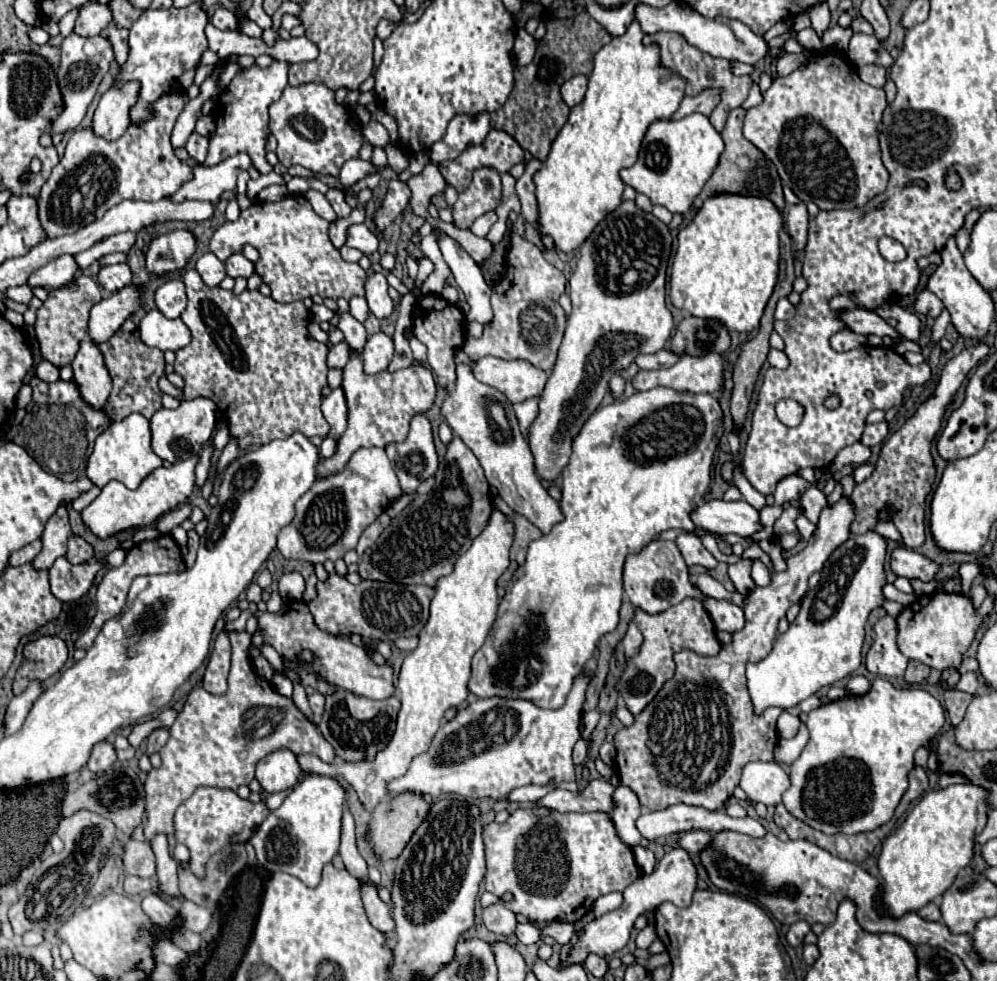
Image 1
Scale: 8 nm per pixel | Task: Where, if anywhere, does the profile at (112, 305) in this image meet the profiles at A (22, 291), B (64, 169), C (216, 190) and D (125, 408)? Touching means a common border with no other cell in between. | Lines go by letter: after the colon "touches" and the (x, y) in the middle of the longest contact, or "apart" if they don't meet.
A: apart
B: apart
C: apart
D: touches (116, 331)

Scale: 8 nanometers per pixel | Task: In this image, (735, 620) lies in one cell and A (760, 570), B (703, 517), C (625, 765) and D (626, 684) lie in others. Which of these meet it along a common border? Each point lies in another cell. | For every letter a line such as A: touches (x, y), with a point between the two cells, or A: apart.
A: apart
B: apart
C: touches (744, 623)
D: touches (710, 617)

